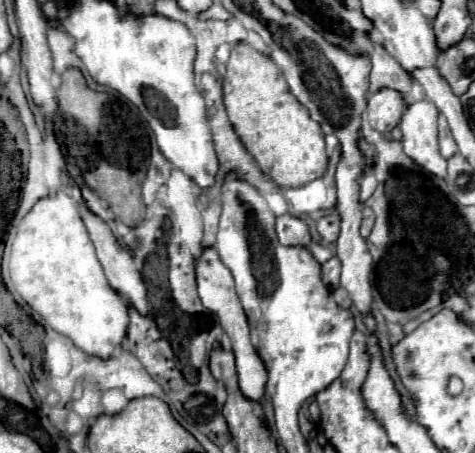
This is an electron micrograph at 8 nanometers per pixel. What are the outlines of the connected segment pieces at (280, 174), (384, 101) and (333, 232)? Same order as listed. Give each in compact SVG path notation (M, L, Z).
M247 43L235 45L223 77L223 99L229 121L241 143L255 157L261 171L279 187L301 187L325 173L325 135L319 125L311 121L307 107L287 89L287 81L271 57Z
M379 89L379 93L369 95L367 103L369 125L381 133L389 133L399 123L405 109L403 95L395 93L395 89Z
M331 213L317 221L317 231L325 243L333 243L339 235L339 215Z

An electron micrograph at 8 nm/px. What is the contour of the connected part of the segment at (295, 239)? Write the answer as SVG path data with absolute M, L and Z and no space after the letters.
M279 215L275 231L281 245L309 245L311 241L307 223L293 215Z

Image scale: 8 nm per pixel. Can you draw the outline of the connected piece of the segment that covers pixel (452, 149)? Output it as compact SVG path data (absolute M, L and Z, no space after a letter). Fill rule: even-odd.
M439 115L439 151L445 159L449 159L457 153L455 139L451 137L451 131L447 129L447 119L443 115Z

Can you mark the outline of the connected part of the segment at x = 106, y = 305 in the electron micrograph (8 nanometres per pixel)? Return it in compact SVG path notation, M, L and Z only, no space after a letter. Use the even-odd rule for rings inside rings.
M57 191L55 195L47 195L39 199L33 205L33 209L21 219L19 231L11 249L9 271L15 283L15 289L19 291L23 301L29 303L45 319L45 323L51 329L69 337L85 353L107 359L113 355L115 347L121 345L127 331L127 323L129 323L129 307L109 287L103 267L99 265L99 259L95 257L95 247L91 245L87 227L81 219L79 203L71 199L65 191Z

